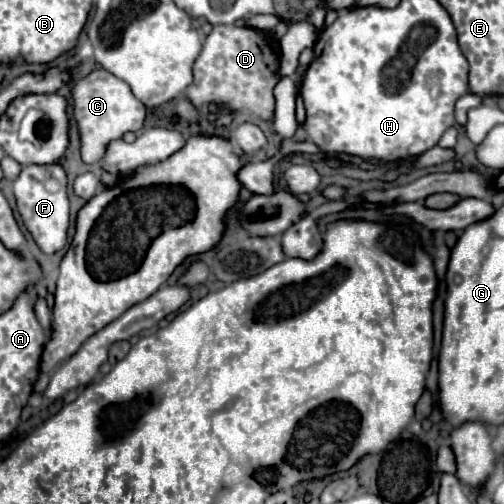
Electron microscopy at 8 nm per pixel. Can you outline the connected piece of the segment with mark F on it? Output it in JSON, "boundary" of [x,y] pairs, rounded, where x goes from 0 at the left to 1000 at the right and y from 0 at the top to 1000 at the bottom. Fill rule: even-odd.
{"boundary":[[[119,325],[103,329],[48,329],[28,357],[28,389],[52,452],[60,456],[83,500],[103,504],[131,484],[131,456],[139,444],[135,429],[135,353]]]}

